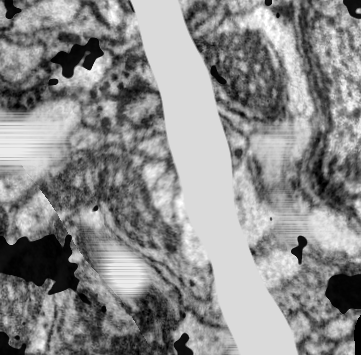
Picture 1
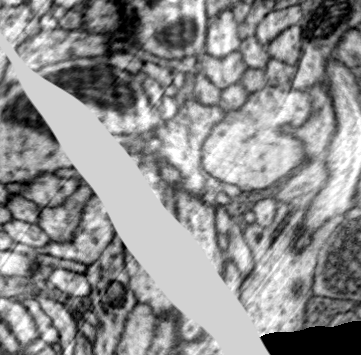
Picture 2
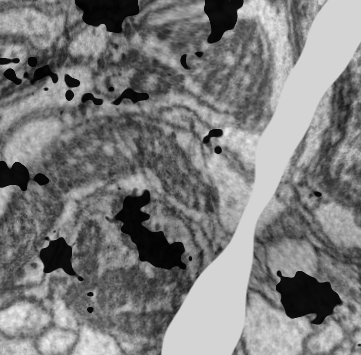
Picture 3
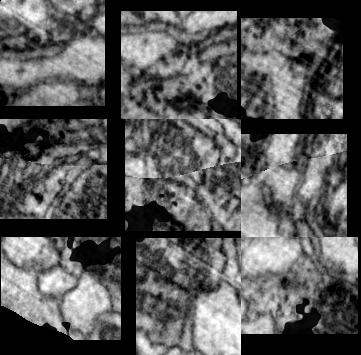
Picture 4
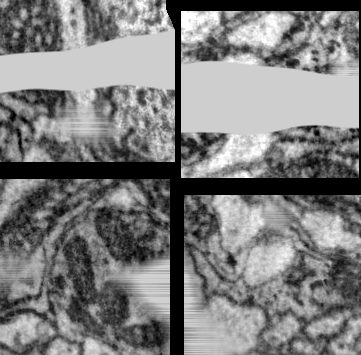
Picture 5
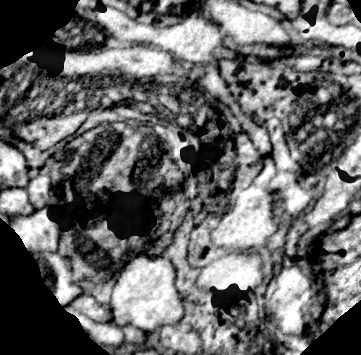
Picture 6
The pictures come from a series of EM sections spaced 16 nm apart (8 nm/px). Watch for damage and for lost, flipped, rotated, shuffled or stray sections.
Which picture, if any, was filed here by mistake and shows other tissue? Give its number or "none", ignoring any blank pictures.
2

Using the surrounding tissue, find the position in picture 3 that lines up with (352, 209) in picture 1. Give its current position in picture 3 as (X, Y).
(358, 206)

